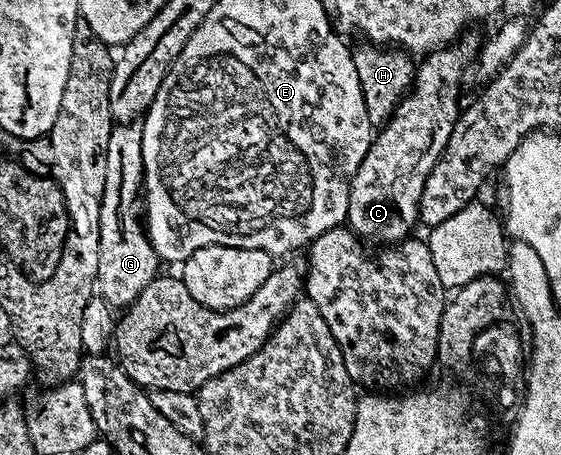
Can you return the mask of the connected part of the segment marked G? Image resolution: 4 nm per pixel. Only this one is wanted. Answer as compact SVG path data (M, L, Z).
M121 123L111 128L105 157L105 193L99 214L99 256L97 257L97 295L112 309L125 309L161 271L159 254L147 236L141 218L143 191L143 124Z

